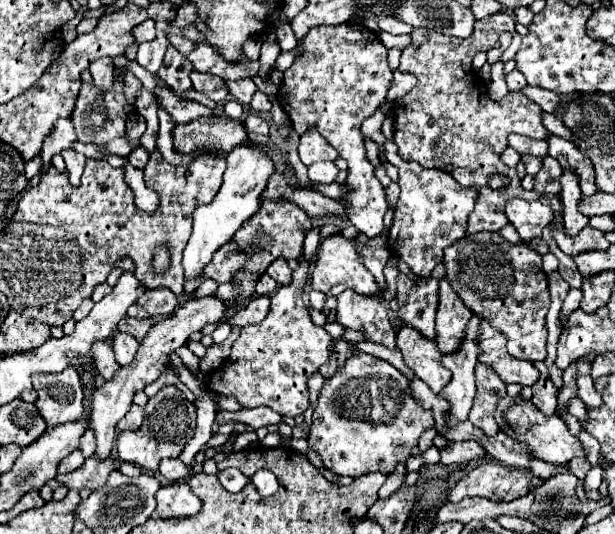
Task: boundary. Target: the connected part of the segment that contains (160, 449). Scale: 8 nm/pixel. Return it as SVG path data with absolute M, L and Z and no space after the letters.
M169 385L159 389L155 397L151 397L145 405L145 419L143 425L137 431L123 431L117 439L117 451L119 459L135 463L139 467L155 471L165 457L177 457L185 443L195 435L197 427L197 407L193 401L187 401L181 393L177 393L177 387Z

